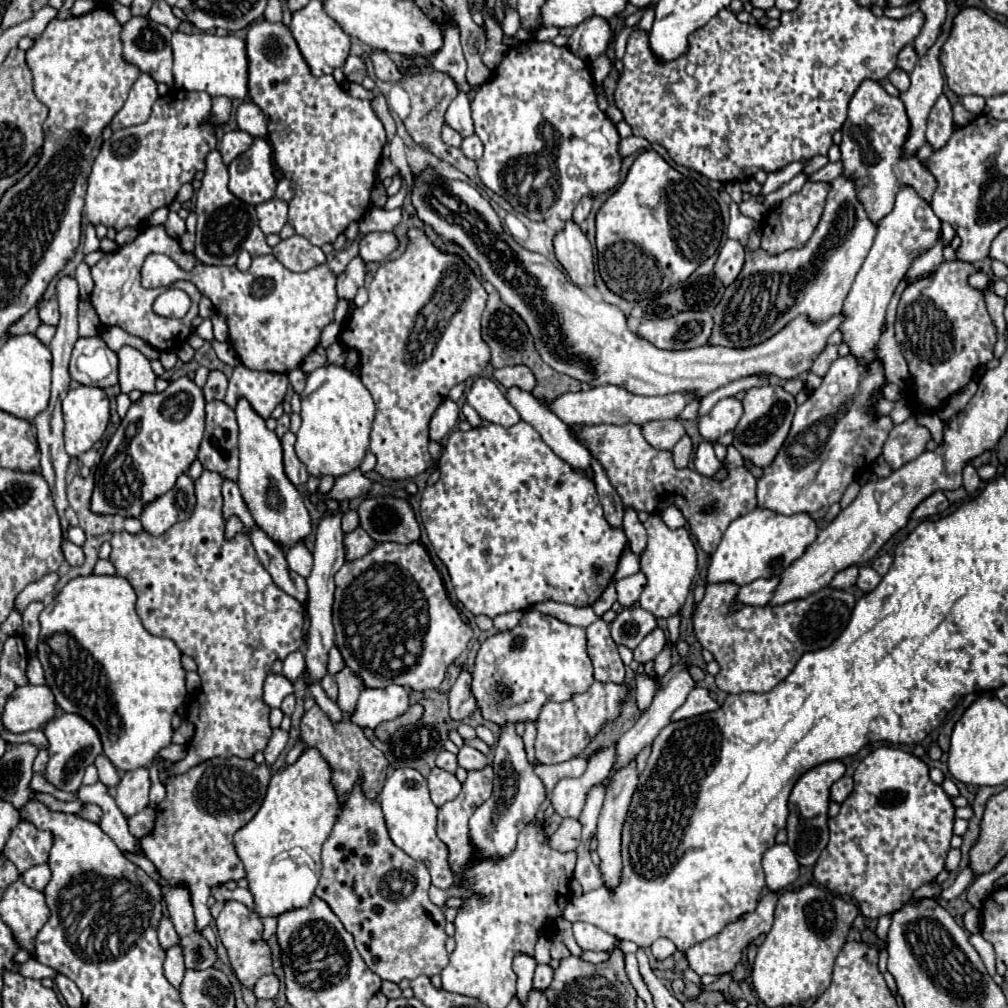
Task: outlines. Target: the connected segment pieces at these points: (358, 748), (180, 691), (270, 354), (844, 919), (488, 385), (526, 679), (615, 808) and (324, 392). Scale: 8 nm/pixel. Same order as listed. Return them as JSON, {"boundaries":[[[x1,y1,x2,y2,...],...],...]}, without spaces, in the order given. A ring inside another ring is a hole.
{"boundaries":[[[313,705,301,719,301,739,305,743,305,747,317,747,323,755,323,759,331,765,333,769,333,785,337,789,339,801,345,803,357,777,363,775,363,791,367,797,375,799,381,789,383,789,383,781,385,781,385,771,387,771,387,759,383,757,383,753,379,749,375,749,371,745,369,739,365,739,363,729,359,725,353,725,349,719,341,721,337,725,333,725,327,715]],[[85,575,71,579,41,611,39,623,41,635,37,653,57,705,67,713,79,713,99,731,103,751,119,771,147,767,159,749,171,745,171,717,187,695,185,669,179,663,181,651,177,645,167,637,151,635,143,627,135,611,135,591,127,579,117,575],[85,651,99,665,85,665]],[[149,255,141,267,141,285,143,287,169,287,179,279,191,281,201,295,209,297,219,315,225,317,229,325,229,341,235,349,239,361,253,369,253,371,273,371,273,373,289,373,301,365,301,361,319,345,321,331,333,323,333,313,337,307,337,293,335,293,335,273,329,269,327,263,317,265,305,273,293,273,283,267,273,255,255,257,247,271,239,271,235,265,231,267,215,267,197,263,191,271,183,271,173,259,167,255]],[[807,883,799,891,783,891,775,907,775,923,757,951,753,985,767,1007,803,1005,811,1007,829,987,837,953,859,915,855,903,833,895,829,889]],[[477,377,471,383,467,391,467,403,481,415,481,419,489,423,511,427,519,421,519,413,511,407,495,381,487,377]],[[529,611,523,615,519,625,511,631,497,633,489,637,475,659,473,669,473,695,477,699,477,705,481,707,483,719,489,719,497,725,503,725,507,721,535,721,543,703,547,701,569,701,577,693,585,693,593,679,593,663,589,661,587,649,585,649,585,629,573,627,567,623,561,623,559,619,551,615,543,615,537,611]],[[633,761,633,765,625,765,625,769,617,769,617,773,613,775,613,781,607,785,607,795,605,795,605,803,599,815,599,827,597,827,597,839,599,839,599,847,597,853,601,857,601,875,605,879,605,885,615,887,619,883,621,877,621,827,631,803,631,797,637,789,637,763]],[[325,363,307,377,301,393,301,429,297,431,295,451,315,477,341,477,361,465,369,447,369,431,375,417,375,403,357,375,345,367]]]}

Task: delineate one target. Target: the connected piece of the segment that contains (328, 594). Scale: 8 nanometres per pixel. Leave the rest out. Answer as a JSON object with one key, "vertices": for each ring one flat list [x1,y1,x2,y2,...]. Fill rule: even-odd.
{"vertices":[[327,511,317,527,317,539,315,539,315,549,313,549,313,571,307,577,307,587,309,587,309,617,311,617,311,627,309,627,309,643,305,649,305,661,307,669,313,681,321,681,321,677,327,675,327,655,333,645,333,593,335,593,335,583,333,575,341,569,345,563,345,553,343,553,343,531,341,531,341,511,333,513]]}

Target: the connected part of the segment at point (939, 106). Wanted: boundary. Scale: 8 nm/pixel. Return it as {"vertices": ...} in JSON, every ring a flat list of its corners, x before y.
{"vertices":[[941,95,931,109,929,123,927,123,927,141,933,147,933,151,939,151,947,145,949,137,953,133,953,111,945,95]]}

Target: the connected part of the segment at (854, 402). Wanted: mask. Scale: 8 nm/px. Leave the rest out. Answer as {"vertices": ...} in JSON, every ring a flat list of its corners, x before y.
{"vertices":[[853,353,839,357,829,367,821,387,797,407,789,437,775,461,763,469,765,475,757,479,757,505,781,515,807,511,815,521,821,521,829,507,841,501,855,473,877,461,893,429,893,419,889,415,869,411,869,407,883,397,883,385,885,375,879,357,865,365,859,363]]}

